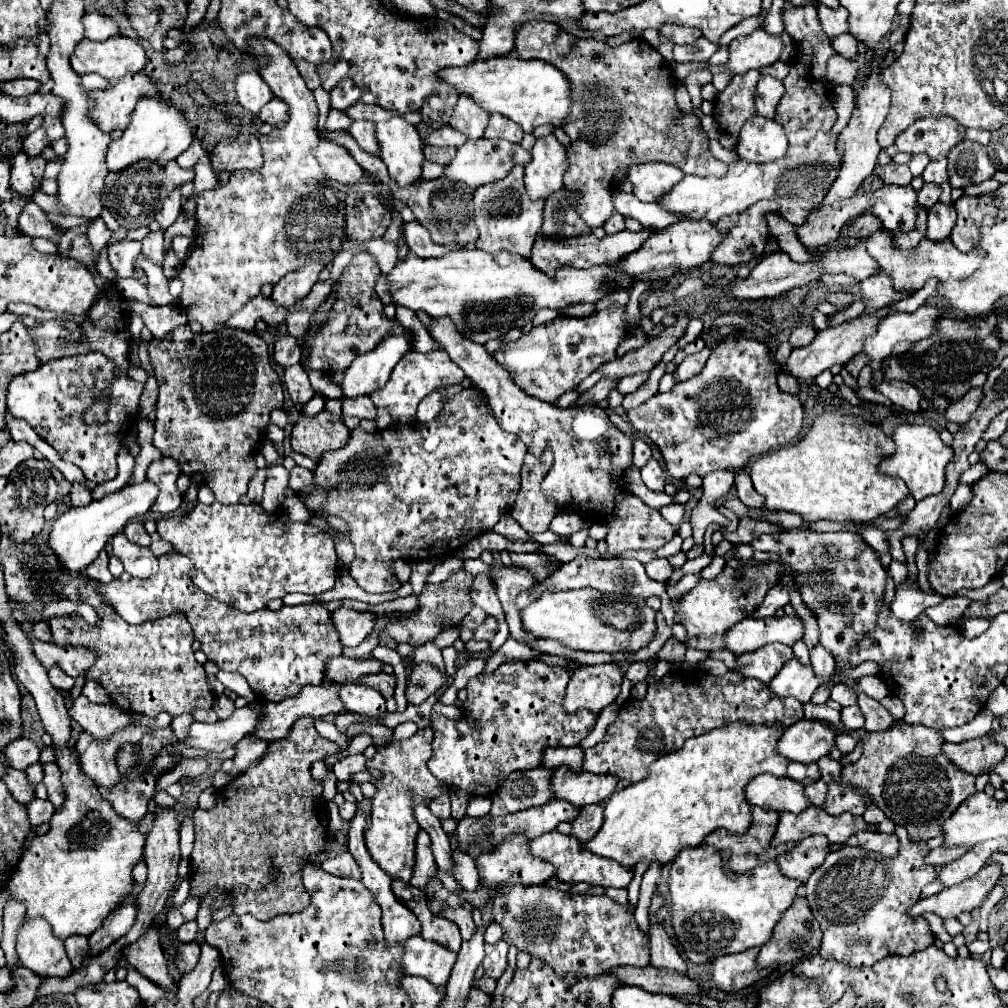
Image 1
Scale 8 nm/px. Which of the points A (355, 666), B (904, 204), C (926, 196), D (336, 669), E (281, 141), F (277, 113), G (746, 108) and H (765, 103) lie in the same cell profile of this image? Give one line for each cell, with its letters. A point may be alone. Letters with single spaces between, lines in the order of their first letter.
A D
B
C
E
F
G
H

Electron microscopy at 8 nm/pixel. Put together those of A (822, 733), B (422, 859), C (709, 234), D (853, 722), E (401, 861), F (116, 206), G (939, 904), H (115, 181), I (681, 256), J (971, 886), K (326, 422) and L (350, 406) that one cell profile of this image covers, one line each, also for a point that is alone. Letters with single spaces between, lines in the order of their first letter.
A
B
C I
D
E
F H
G J
K
L

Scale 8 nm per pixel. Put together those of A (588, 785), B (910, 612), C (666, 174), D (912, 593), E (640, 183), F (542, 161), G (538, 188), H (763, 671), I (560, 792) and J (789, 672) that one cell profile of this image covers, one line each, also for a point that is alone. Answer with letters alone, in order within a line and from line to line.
A I
B D
C E
F G
H
J

